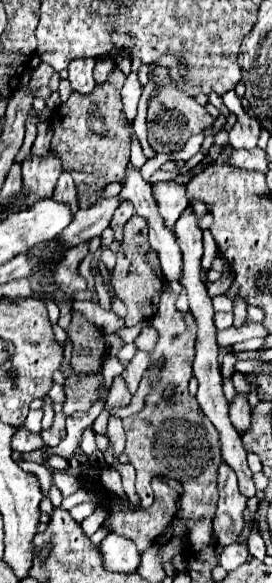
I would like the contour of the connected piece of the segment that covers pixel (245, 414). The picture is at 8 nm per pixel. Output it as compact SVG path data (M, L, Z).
M236 394L230 402L230 420L234 428L242 434L246 426L250 426L250 404L246 394Z

